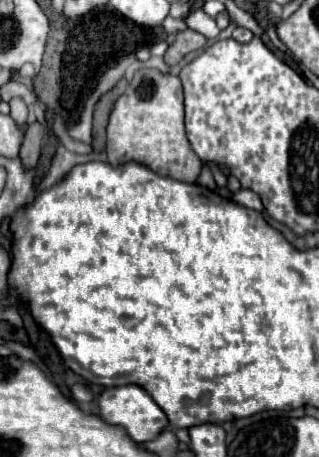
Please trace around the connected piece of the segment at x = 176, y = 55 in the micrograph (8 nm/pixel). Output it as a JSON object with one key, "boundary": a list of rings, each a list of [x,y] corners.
{"boundary":[[[179,31],[163,59],[167,65],[177,65],[187,53],[191,53],[195,49],[203,49],[205,45],[207,45],[207,39],[203,35],[199,35],[195,31]]]}

